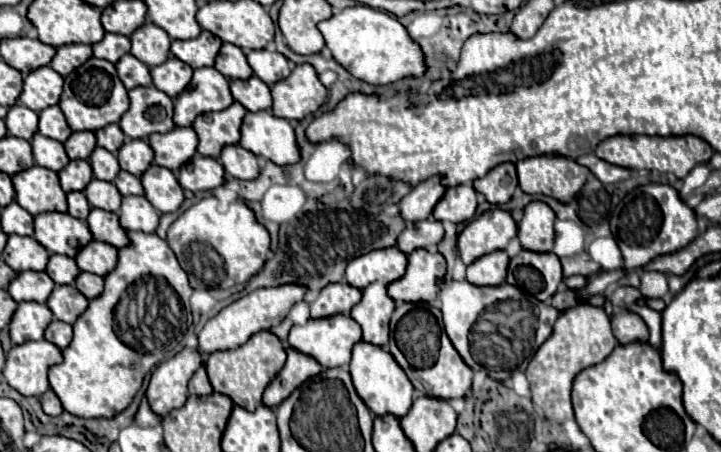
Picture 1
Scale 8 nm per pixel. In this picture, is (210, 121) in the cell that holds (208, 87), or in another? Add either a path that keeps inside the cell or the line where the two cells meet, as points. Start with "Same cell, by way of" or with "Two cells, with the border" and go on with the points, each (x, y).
Two cells, with the border (192, 127), (195, 118), (199, 116), (199, 114), (204, 114), (205, 112), (218, 112), (219, 110), (225, 110), (225, 108), (228, 108), (234, 101)

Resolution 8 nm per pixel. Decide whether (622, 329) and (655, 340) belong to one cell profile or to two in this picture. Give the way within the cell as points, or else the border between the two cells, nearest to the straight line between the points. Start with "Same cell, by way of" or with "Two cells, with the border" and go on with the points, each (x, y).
Two cells, with the border (628, 308), (641, 316), (645, 324), (647, 324), (649, 329), (648, 341)

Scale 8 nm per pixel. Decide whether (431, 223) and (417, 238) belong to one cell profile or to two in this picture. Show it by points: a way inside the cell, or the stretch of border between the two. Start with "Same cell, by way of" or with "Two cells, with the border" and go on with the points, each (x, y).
Same cell, by way of (431, 237)

